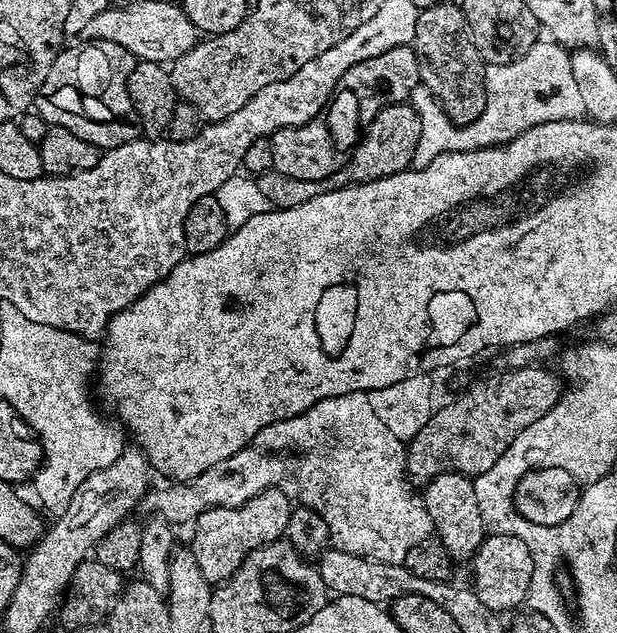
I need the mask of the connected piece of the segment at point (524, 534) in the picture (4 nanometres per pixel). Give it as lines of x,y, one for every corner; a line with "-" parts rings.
500,459
493,463
492,467
473,479
474,490
477,496
477,507
482,530
487,535
503,534
515,535
526,544
531,552
534,563
533,575
547,575
547,583
557,583
557,569
564,561
568,561
573,553
585,555
585,527
581,523
571,523
570,517
561,525
547,526
537,525
527,521
515,507
515,491
518,479
509,481
509,465
499,465

